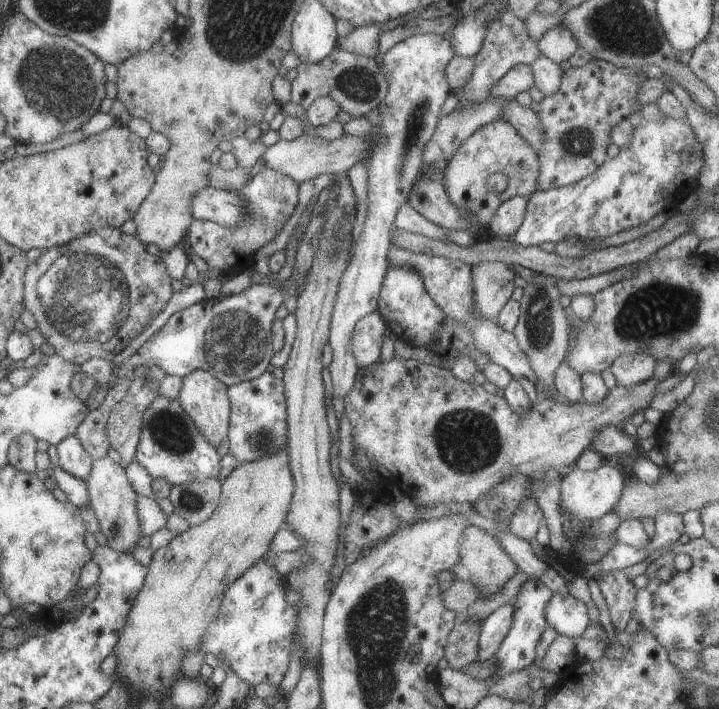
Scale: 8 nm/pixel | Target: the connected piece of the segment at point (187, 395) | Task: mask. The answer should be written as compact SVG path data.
M196 369L181 378L177 400L207 443L217 449L218 444L226 439L228 430L230 405L226 386L213 378L209 372Z

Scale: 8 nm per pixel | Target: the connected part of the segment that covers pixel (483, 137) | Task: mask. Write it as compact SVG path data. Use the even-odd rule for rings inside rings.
M502 119L486 123L477 128L471 136L456 149L452 158L445 164L443 186L450 202L459 209L473 214L479 225L487 226L489 214L498 204L510 197L533 194L536 177L538 176L538 161L534 149L515 131L515 128ZM501 174L507 182L489 182L488 176ZM487 188L505 188L499 194L487 192Z

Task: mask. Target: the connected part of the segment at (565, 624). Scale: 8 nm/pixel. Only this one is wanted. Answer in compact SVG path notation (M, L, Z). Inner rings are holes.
M547 567L540 580L552 590L543 612L547 625L553 628L556 634L567 638L581 637L583 630L590 624L585 604L567 592L564 580L552 568Z

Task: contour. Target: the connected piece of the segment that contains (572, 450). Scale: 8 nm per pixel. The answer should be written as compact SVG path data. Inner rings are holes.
M393 358L389 362L378 362L371 364L369 367L359 368L356 376L354 377L353 387L351 391L343 397L344 413L347 416L350 424L350 435L352 436L352 446L355 446L355 452L361 452L369 458L371 466L384 466L393 476L393 478L399 478L401 480L401 486L403 488L409 488L409 496L411 496L412 502L416 507L433 506L433 504L445 504L450 502L469 502L471 504L481 501L481 499L491 493L491 488L495 484L499 484L503 478L511 476L511 474L523 474L525 478L531 476L531 472L537 472L537 470L549 470L549 468L555 468L555 470L566 471L573 464L579 455L587 448L589 448L589 442L591 438L595 436L595 432L603 426L621 426L621 423L629 421L630 417L635 413L642 412L648 407L649 402L654 396L654 388L659 381L652 377L646 382L635 384L631 387L617 387L608 390L608 394L604 400L599 403L560 403L559 401L553 401L547 398L539 398L537 402L533 403L526 414L523 414L523 418L519 418L517 414L507 407L505 400L501 395L488 394L483 390L482 386L478 386L476 383L467 383L452 376L449 369L441 368L432 362L424 362L419 364L415 360L399 360L399 358Z

